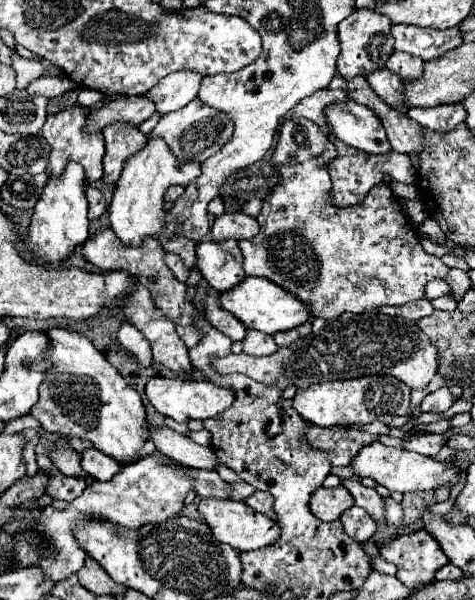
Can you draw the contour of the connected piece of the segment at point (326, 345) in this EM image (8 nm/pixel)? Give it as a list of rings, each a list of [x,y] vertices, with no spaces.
[[[373,311],[359,315],[345,313],[335,319],[315,317],[313,331],[291,347],[281,347],[277,353],[267,357],[231,353],[227,357],[213,359],[213,367],[221,375],[243,373],[259,383],[277,385],[279,389],[285,389],[287,385],[305,389],[313,383],[369,375],[393,375],[407,383],[409,389],[427,389],[439,367],[439,351],[435,345],[431,345],[429,337],[417,327],[415,321]]]

